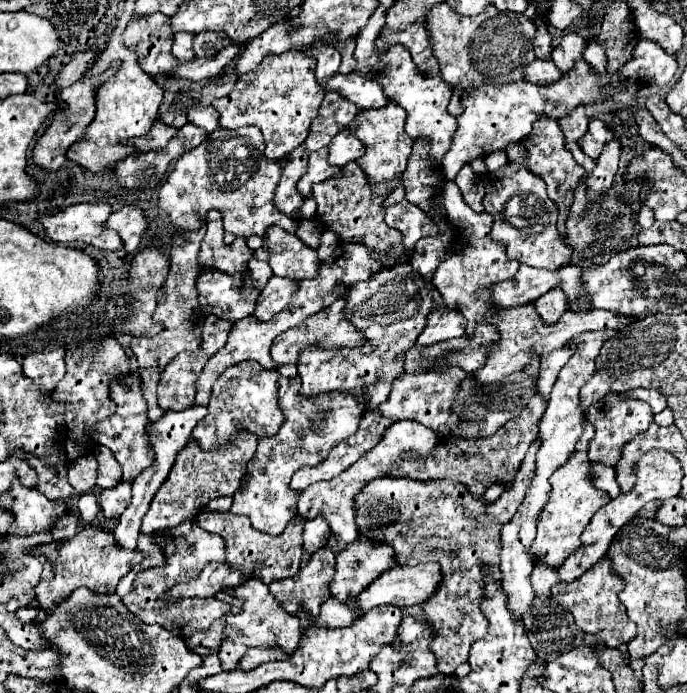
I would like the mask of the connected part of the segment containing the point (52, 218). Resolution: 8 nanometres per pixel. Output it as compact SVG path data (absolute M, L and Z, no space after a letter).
M78 203L54 215L40 215L40 223L56 243L82 241L102 251L120 251L122 239L104 227L110 213L108 203Z

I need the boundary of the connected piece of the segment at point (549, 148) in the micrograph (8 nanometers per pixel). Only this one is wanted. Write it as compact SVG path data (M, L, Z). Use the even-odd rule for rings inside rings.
M538 117L532 133L526 139L522 139L522 145L528 151L526 169L532 171L534 175L538 175L548 185L548 197L558 205L558 211L560 211L560 215L558 215L558 235L562 239L566 239L566 219L568 219L568 211L570 211L570 205L572 205L572 199L574 199L572 193L578 187L582 175L586 175L586 171L584 171L584 167L580 167L574 161L572 153L566 149L566 139L564 139L564 133L562 133L556 119Z

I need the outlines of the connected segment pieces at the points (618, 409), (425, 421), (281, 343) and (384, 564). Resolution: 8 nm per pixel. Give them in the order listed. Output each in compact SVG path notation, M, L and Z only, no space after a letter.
M610 393L606 399L600 399L586 413L586 419L590 419L590 423L594 423L594 427L596 427L594 443L590 443L590 461L616 467L616 463L620 461L624 445L650 427L652 411L650 411L650 407L646 407L646 403L638 403L634 399L622 399L620 393L618 395Z
M442 367L432 371L418 371L418 373L402 373L392 383L392 391L388 399L378 407L382 415L388 415L394 421L400 419L412 419L422 423L424 427L438 429L450 419L450 403L454 401L454 395L458 391L458 383L466 379L466 371L460 367Z
M336 299L330 307L318 311L318 315L312 315L312 317L310 317L306 323L302 323L300 327L294 327L294 329L282 333L282 335L274 341L274 345L272 345L272 349L270 349L270 355L272 355L272 361L274 361L276 365L296 363L300 351L302 351L304 347L308 347L308 345L322 345L322 347L326 347L326 349L330 349L330 347L338 349L338 347L354 347L354 343L358 343L358 339L362 339L362 337L358 335L356 327L344 317L344 301L342 301L342 299Z
M358 537L356 541L348 543L340 555L336 555L336 575L330 581L330 593L332 597L336 597L338 601L346 603L350 599L356 599L370 583L374 583L384 571L390 571L392 567L396 567L396 559L394 559L394 549L388 545L374 545L370 539Z

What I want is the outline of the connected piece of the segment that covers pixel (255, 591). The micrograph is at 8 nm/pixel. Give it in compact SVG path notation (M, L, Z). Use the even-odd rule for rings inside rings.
M248 579L246 583L238 585L238 587L230 587L228 589L230 595L240 597L244 601L244 607L240 613L228 613L226 617L226 629L222 635L222 645L220 645L220 663L222 663L222 671L234 671L240 665L240 659L244 655L244 651L248 651L250 647L280 647L282 651L296 651L298 641L302 637L300 631L300 619L288 615L280 603L270 595L268 585L262 579Z

